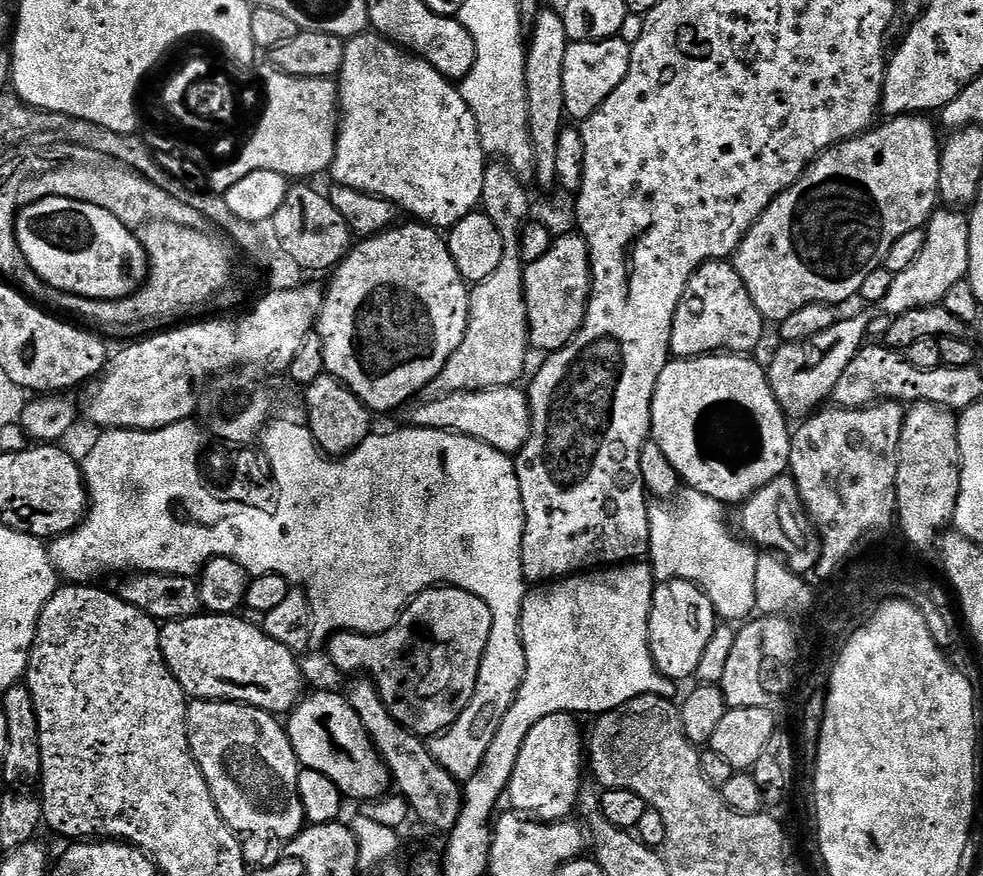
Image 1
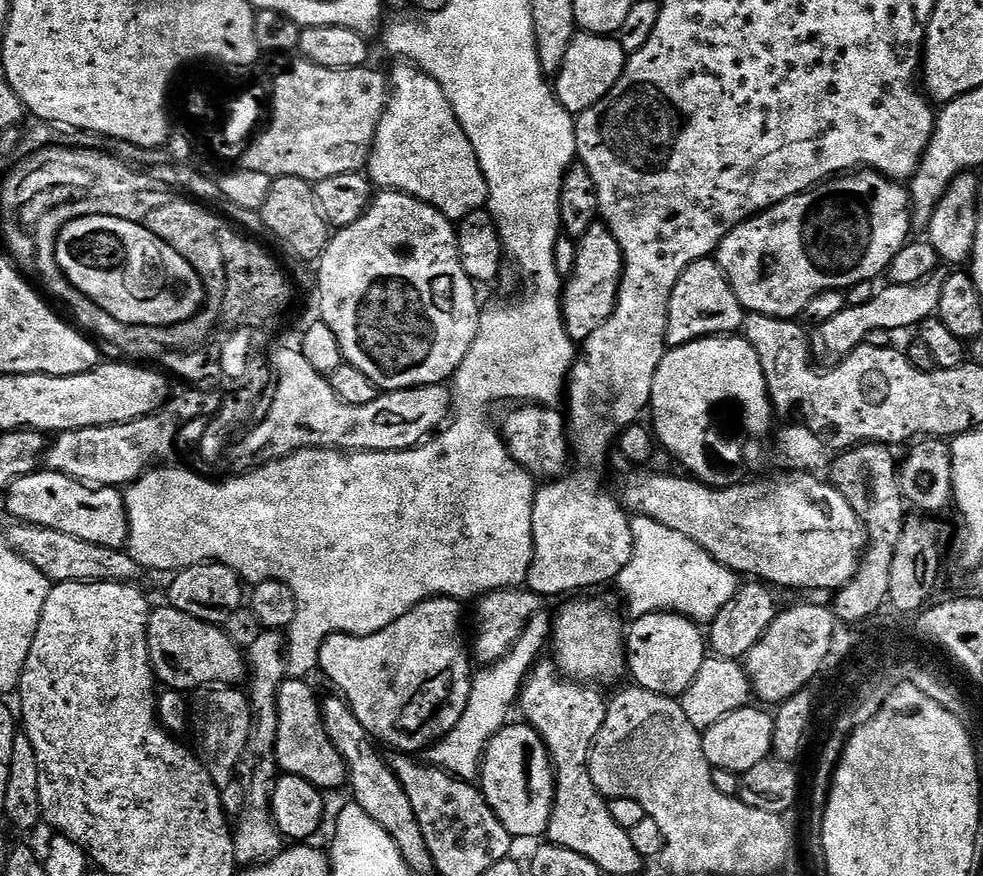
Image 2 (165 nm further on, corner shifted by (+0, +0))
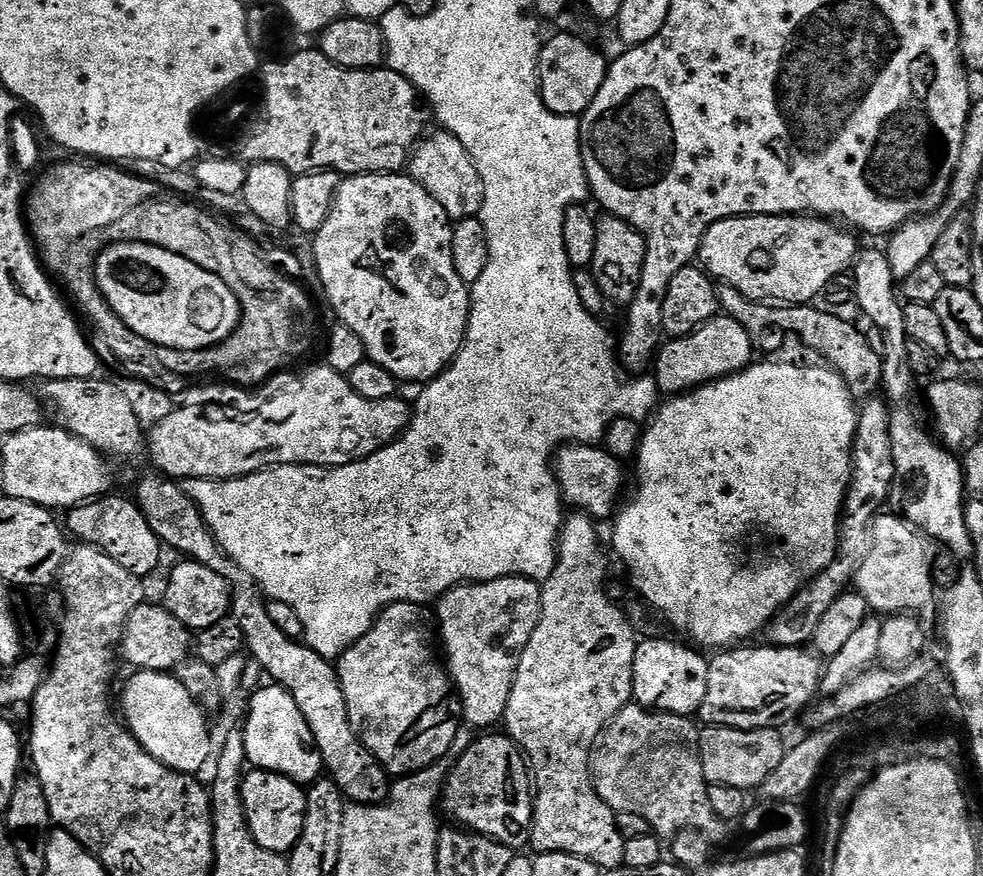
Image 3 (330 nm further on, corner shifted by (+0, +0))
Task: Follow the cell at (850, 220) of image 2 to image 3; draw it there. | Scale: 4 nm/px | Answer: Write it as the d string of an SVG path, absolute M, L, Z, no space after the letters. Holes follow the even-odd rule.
M811 214L732 216L708 227L700 240L698 264L713 281L741 292L750 301L808 306L835 276L851 269L858 255L853 233L843 230L848 231L831 219Z

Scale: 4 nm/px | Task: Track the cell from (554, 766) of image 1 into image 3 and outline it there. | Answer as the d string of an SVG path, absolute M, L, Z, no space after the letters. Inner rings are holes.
M484 734L481 738L473 739L472 745L466 749L466 751L459 753L458 759L460 760L455 765L451 765L448 778L444 781L444 790L442 793L442 812L449 816L449 821L455 822L459 827L470 831L476 832L480 836L489 836L492 840L496 840L500 844L505 844L507 848L513 850L520 850L520 848L529 843L532 835L532 806L534 803L534 781L530 775L530 769L528 767L528 761L523 752L517 748L516 743L512 741L512 737L507 734L501 734L501 736L488 736L492 734Z

